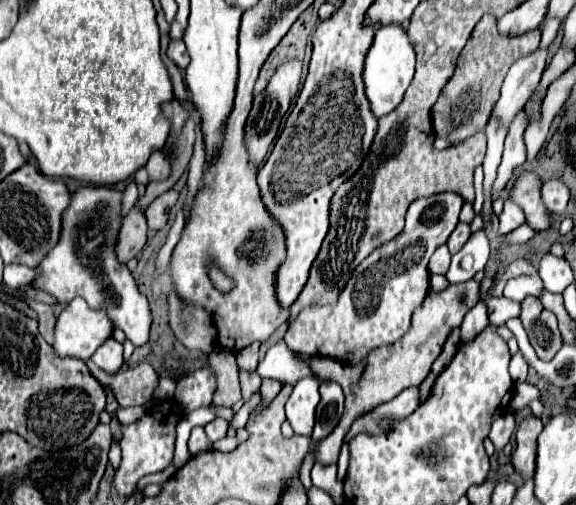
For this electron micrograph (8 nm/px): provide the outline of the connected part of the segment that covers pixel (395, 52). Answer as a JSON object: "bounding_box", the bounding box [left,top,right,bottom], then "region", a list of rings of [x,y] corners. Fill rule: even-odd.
{"bounding_box":[362,24,414,118],"region":[[[398,24],[382,26],[374,34],[374,42],[366,54],[364,74],[362,74],[366,98],[370,102],[370,110],[376,118],[382,118],[384,114],[392,112],[398,106],[412,76],[414,76],[414,50],[412,50],[412,44],[410,44],[404,28]]]}

